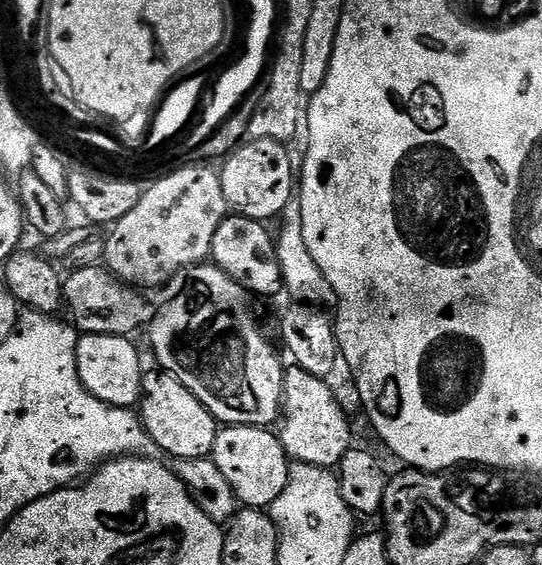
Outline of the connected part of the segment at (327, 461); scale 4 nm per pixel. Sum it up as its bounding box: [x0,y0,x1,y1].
[279,365,354,469]

